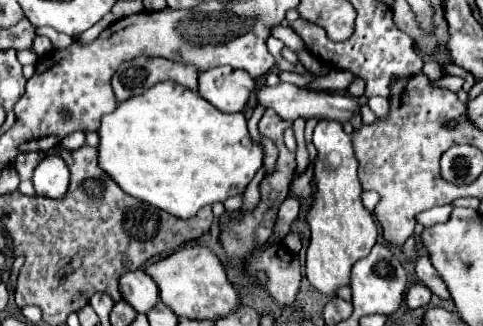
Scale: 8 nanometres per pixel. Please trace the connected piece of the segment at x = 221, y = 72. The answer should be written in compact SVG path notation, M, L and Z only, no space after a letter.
M216 67L200 73L198 93L224 113L238 113L256 89L256 81L242 69Z

